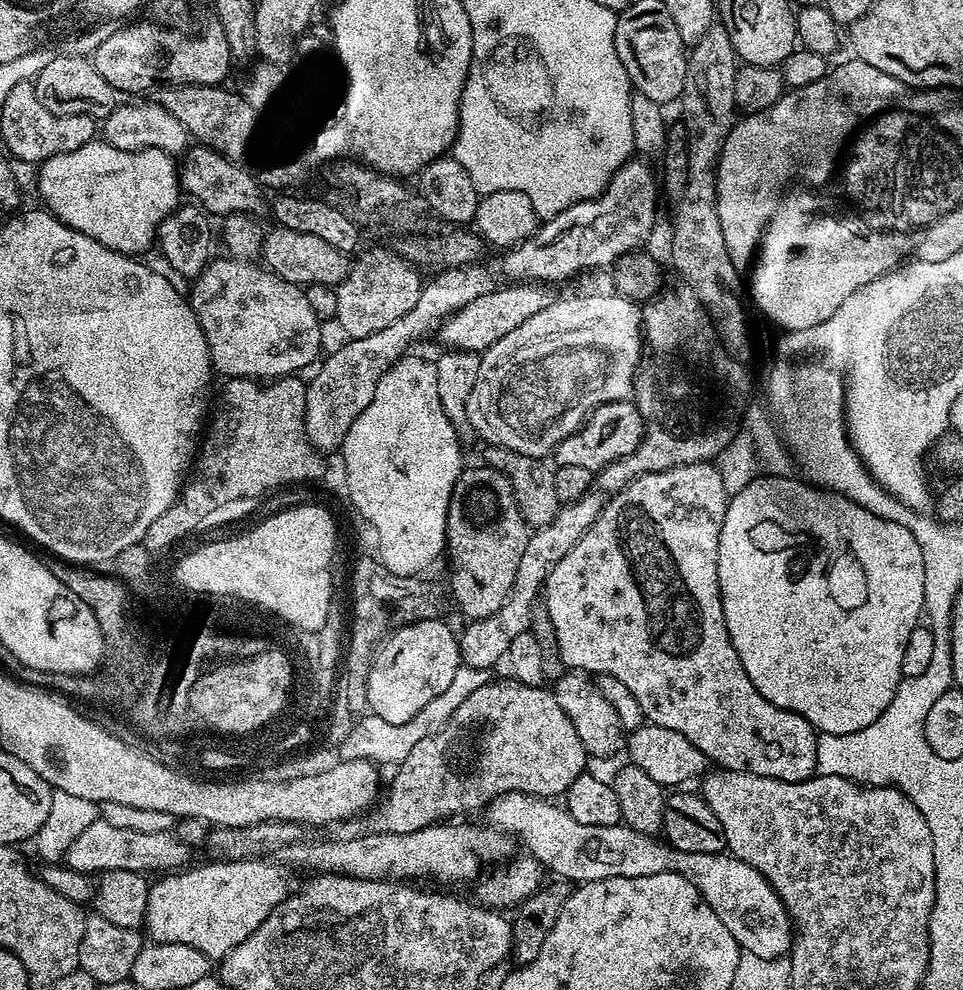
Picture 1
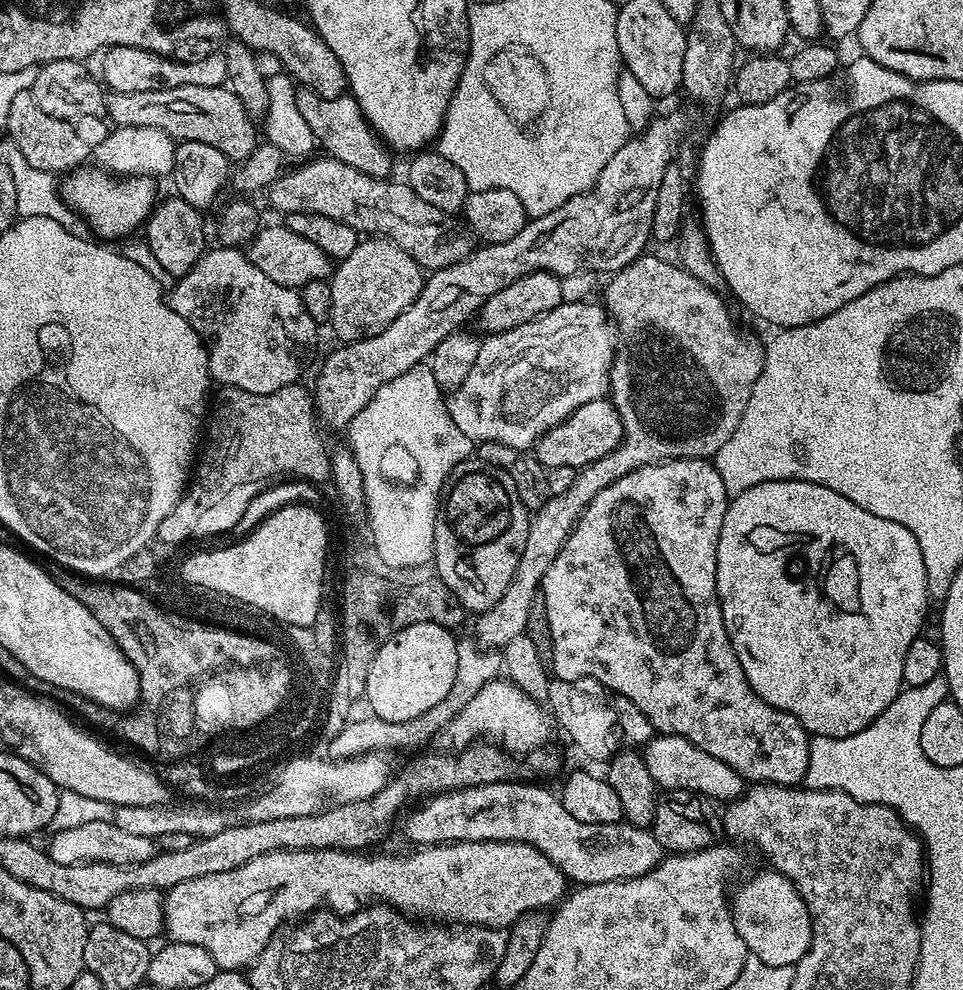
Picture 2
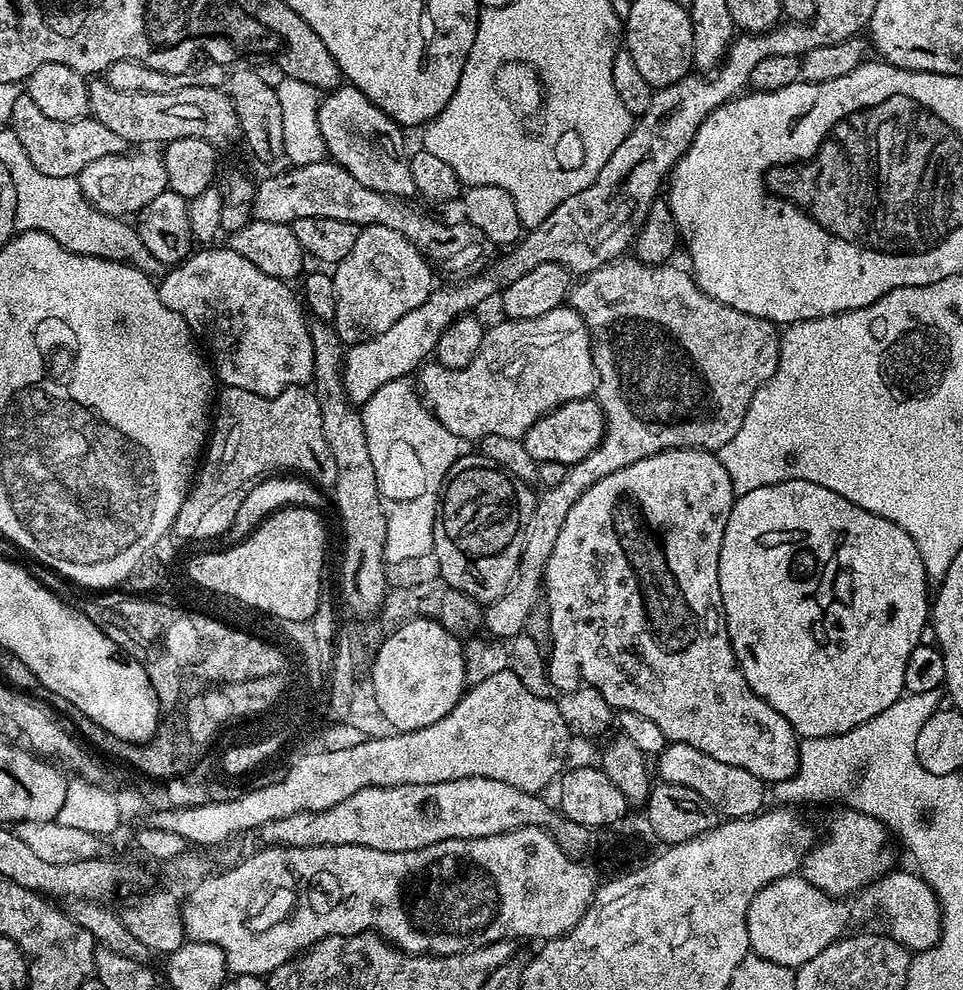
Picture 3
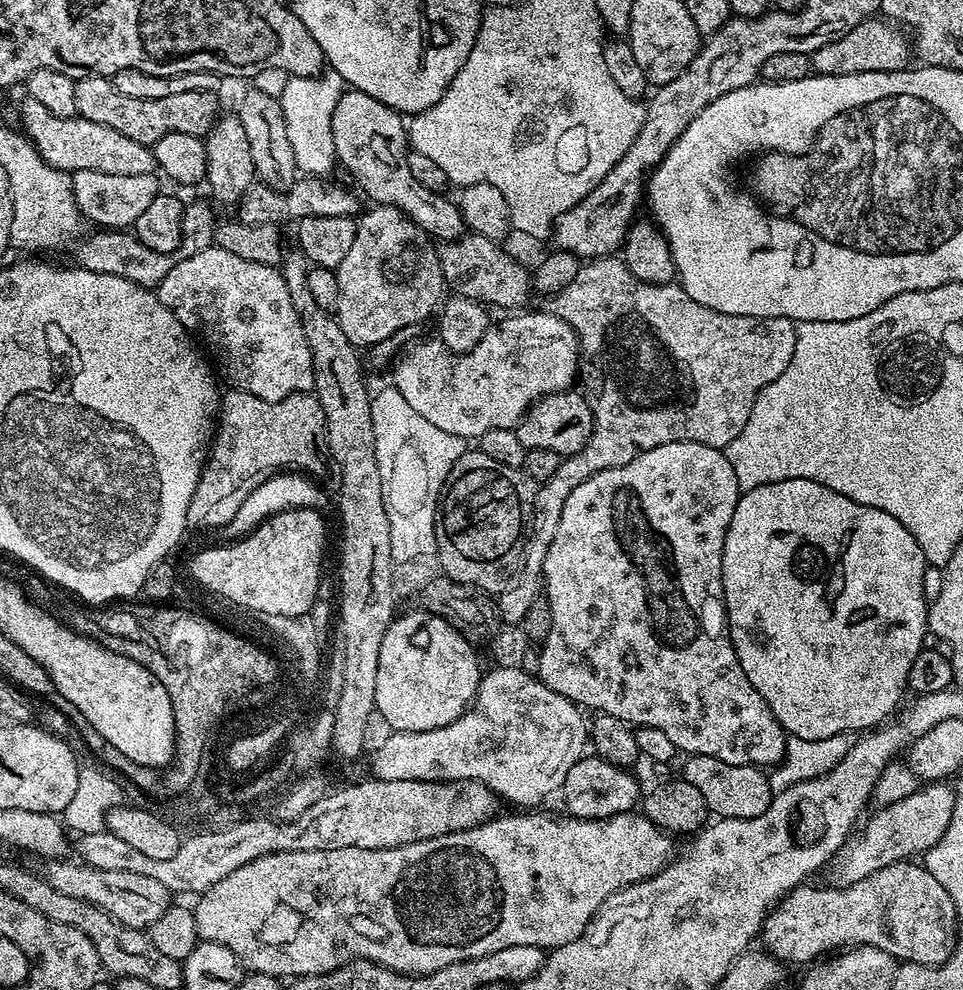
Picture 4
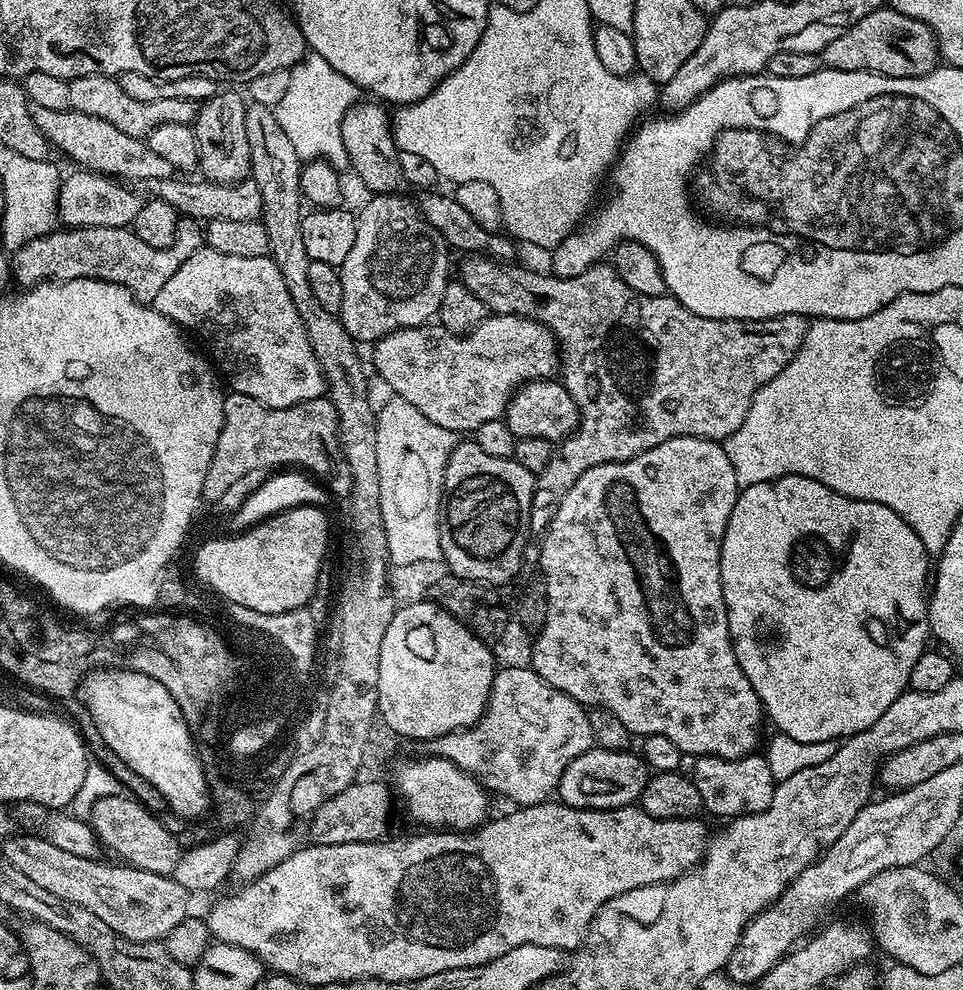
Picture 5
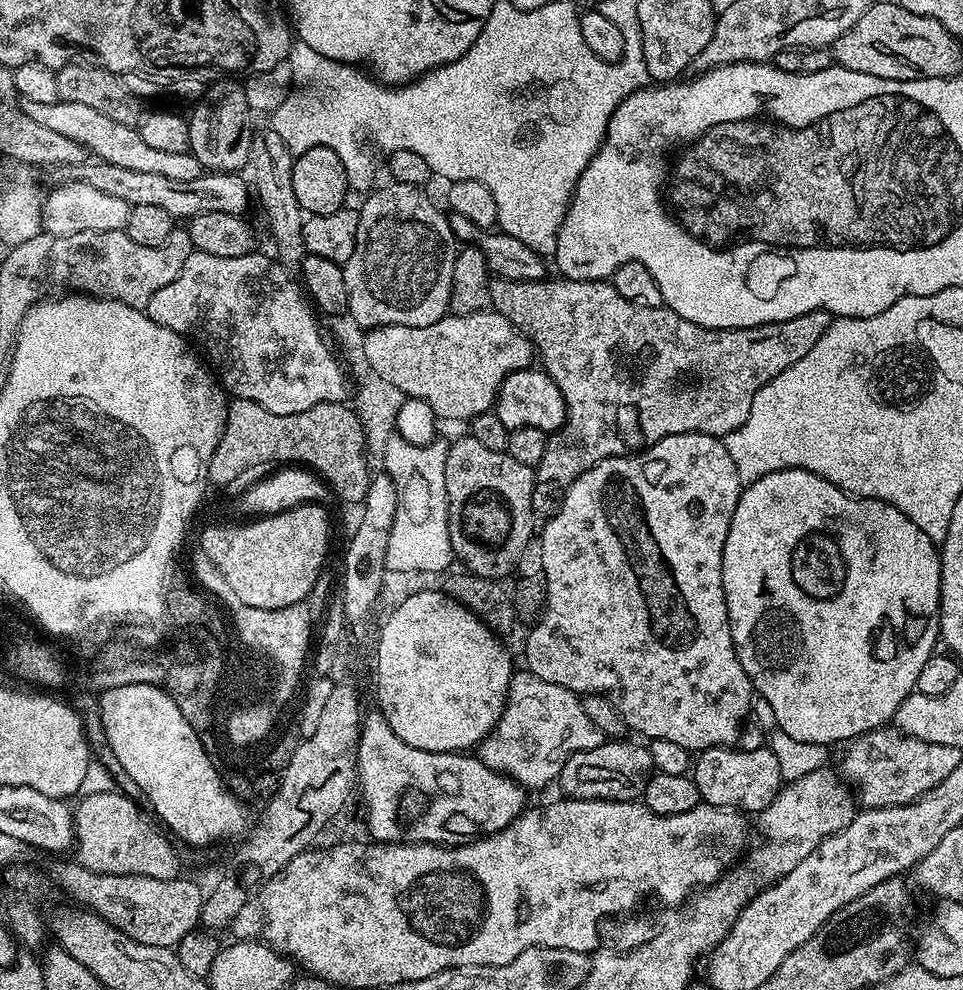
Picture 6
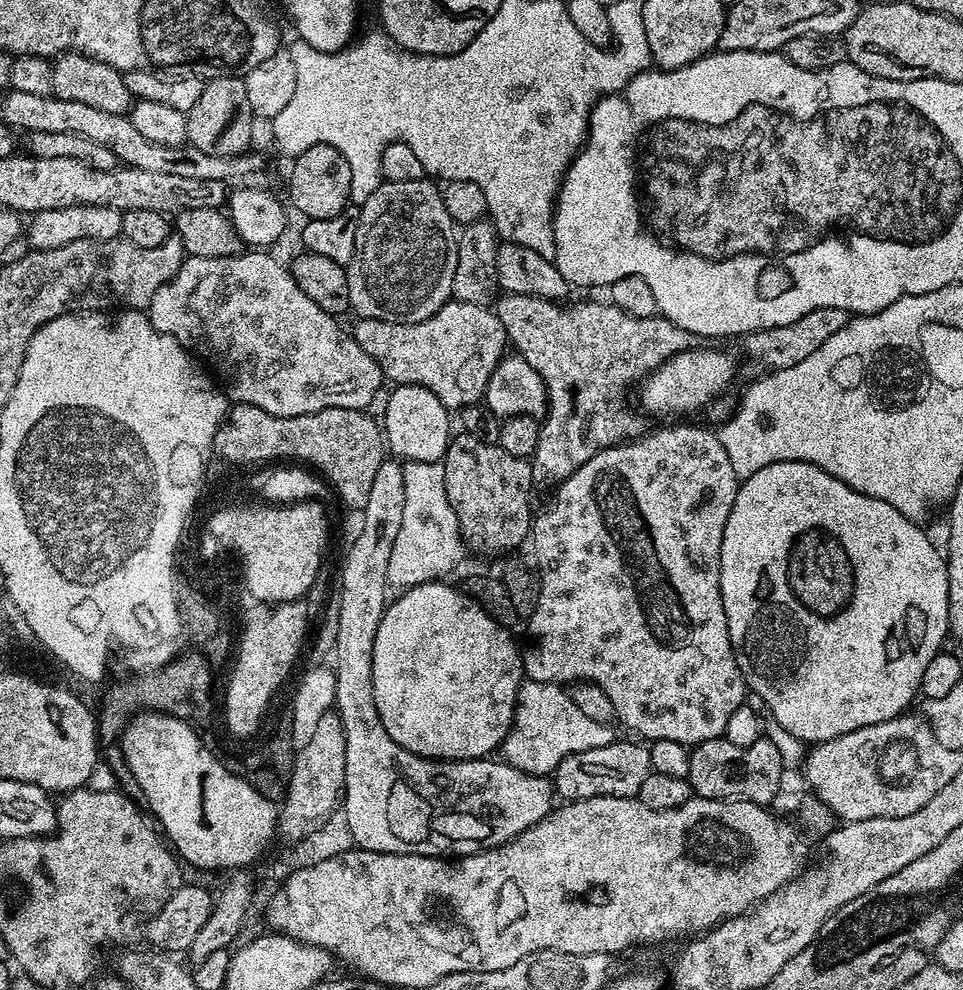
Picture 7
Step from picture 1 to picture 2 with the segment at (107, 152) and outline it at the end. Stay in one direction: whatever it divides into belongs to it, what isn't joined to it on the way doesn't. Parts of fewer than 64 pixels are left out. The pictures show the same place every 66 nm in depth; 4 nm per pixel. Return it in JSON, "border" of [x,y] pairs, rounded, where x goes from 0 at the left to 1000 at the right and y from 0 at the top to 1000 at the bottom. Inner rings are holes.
{"border":[[[82,168],[71,174],[65,182],[60,191],[67,205],[108,242],[138,237],[164,205],[161,183],[153,178],[121,179],[100,168]]]}

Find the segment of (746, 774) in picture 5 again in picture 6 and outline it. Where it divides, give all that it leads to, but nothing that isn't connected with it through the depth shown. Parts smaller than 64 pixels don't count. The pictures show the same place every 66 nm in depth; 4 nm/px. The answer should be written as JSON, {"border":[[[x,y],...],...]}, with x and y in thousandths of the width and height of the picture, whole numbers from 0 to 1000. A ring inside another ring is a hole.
{"border":[[[768,754],[754,756],[735,756],[722,765],[717,777],[719,789],[725,794],[725,802],[732,812],[739,812],[744,816],[759,816],[774,822],[788,822],[809,802],[812,789],[808,778],[808,766],[804,766],[801,755],[777,756],[772,760]]]}

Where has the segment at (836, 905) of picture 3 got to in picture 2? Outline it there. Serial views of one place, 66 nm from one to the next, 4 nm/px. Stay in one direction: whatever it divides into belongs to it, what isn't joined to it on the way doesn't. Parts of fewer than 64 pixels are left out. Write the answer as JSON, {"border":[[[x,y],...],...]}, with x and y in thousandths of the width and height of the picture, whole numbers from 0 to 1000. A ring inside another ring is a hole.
{"border":[[[805,879],[785,881],[758,905],[760,930],[780,966],[795,976],[825,976],[843,951],[843,925],[829,899]]]}

